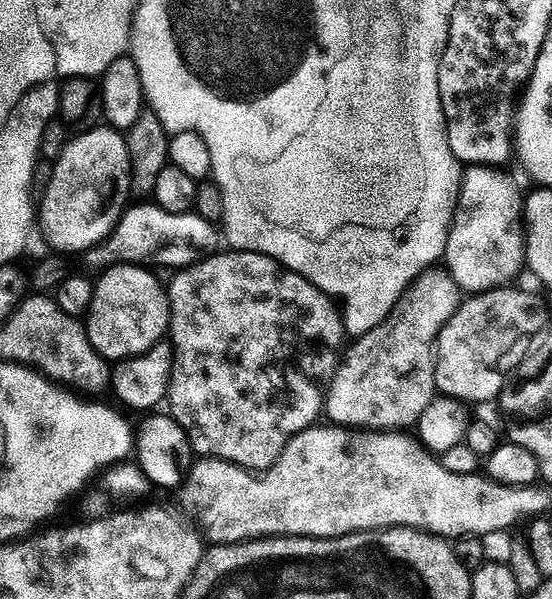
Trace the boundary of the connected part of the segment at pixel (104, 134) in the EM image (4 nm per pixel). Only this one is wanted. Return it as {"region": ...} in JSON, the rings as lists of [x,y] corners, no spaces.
{"region":[[[97,124],[89,130],[81,130],[69,137],[62,152],[53,161],[50,182],[38,198],[38,230],[44,233],[51,249],[65,255],[79,255],[81,252],[97,246],[111,234],[130,202],[130,160],[128,143],[119,130],[113,130],[107,124]]]}

